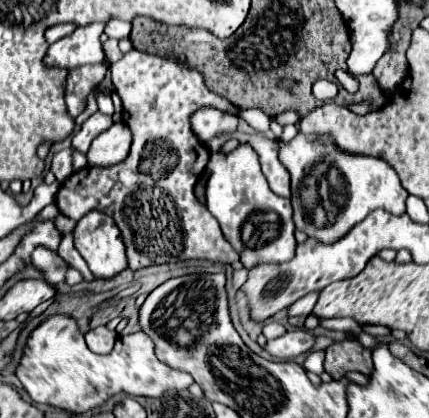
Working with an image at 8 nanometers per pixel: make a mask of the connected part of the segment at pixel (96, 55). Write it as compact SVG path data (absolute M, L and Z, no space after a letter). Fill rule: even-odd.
M90 23L82 29L76 29L70 37L64 37L48 47L44 63L58 69L74 69L82 65L102 63L104 49L100 35L104 31L102 23Z

